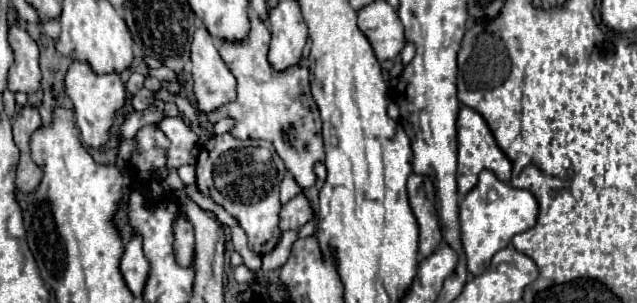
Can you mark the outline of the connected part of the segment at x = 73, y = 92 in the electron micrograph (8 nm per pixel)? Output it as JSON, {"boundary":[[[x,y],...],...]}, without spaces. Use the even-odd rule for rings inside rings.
{"boundary":[[[74,59],[64,77],[64,87],[66,87],[68,99],[74,105],[74,121],[76,121],[76,127],[80,129],[82,143],[88,147],[104,149],[110,141],[110,127],[114,123],[114,115],[126,103],[126,91],[120,75],[118,73],[98,75],[90,71],[88,63]]]}

